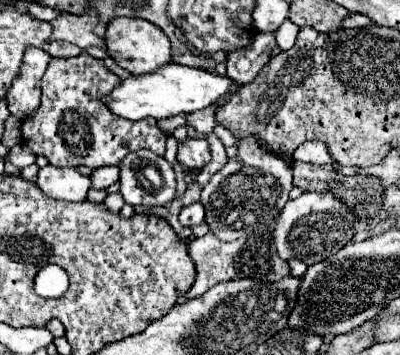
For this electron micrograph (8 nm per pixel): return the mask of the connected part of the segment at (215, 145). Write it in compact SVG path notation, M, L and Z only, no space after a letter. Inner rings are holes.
M211 132L211 134L205 134L205 138L207 138L207 142L209 142L209 150L211 150L211 160L205 164L205 168L201 168L201 172L199 172L199 176L197 176L197 184L203 188L207 182L209 182L209 178L217 172L217 170L221 170L221 166L225 166L225 162L227 162L227 154L225 154L225 146L221 144L221 140Z

